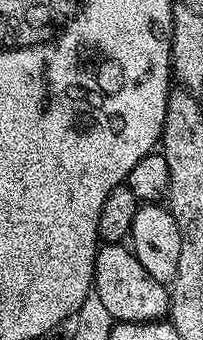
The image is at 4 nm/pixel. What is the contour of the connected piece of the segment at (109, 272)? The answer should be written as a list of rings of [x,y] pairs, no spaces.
[[[103,244],[97,250],[93,292],[98,295],[115,322],[151,323],[165,318],[168,314],[167,286],[151,277],[131,248],[125,244]]]

